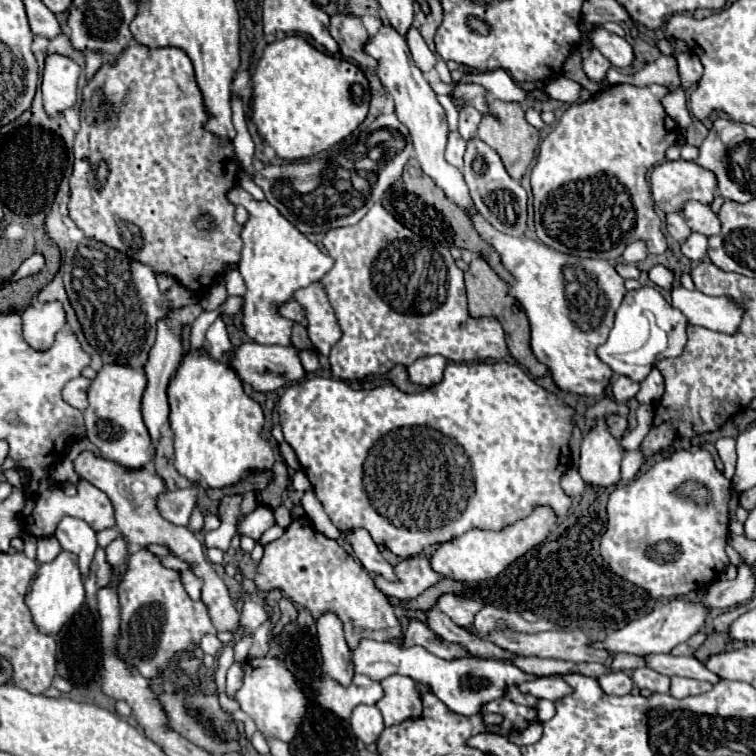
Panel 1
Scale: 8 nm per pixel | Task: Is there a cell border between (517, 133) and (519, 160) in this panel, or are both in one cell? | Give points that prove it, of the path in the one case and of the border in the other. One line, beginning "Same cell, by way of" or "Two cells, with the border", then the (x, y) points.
Same cell, by way of (523, 157)

